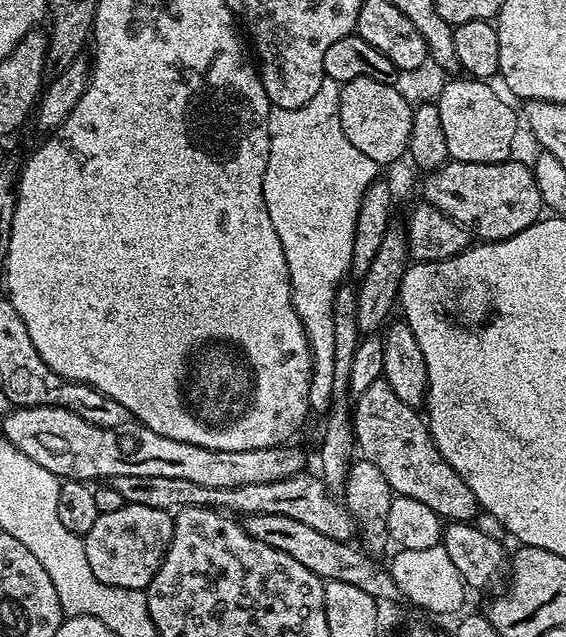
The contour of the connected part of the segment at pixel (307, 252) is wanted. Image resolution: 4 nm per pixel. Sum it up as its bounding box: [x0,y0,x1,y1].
[263,78,380,412]

